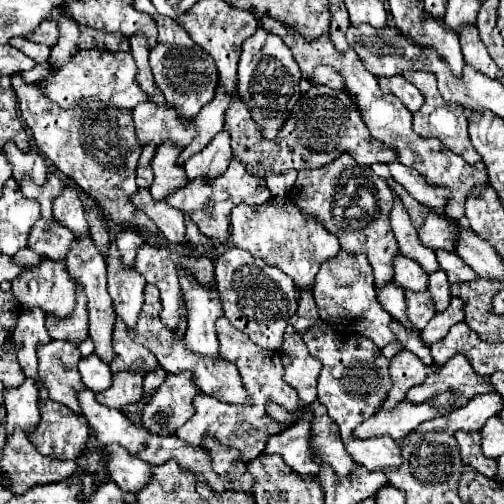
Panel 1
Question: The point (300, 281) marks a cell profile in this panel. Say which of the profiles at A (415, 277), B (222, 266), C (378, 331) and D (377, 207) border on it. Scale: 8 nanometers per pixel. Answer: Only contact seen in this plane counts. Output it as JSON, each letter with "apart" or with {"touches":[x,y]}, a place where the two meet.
{"A":"apart","B":{"touches":[269,265]},"C":{"touches":[319,269]},"D":{"touches":[315,221]}}

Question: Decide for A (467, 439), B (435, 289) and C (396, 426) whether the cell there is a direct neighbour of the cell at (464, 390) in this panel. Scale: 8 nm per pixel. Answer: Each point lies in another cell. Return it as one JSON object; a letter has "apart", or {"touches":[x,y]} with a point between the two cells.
{"A":"apart","B":"apart","C":{"touches":[426,402]}}

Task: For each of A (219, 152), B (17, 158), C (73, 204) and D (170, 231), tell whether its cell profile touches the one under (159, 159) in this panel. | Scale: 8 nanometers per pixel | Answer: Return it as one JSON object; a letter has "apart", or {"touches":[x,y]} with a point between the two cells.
{"A":{"touches":[185,174]},"B":"apart","C":"apart","D":{"touches":[152,198]}}

